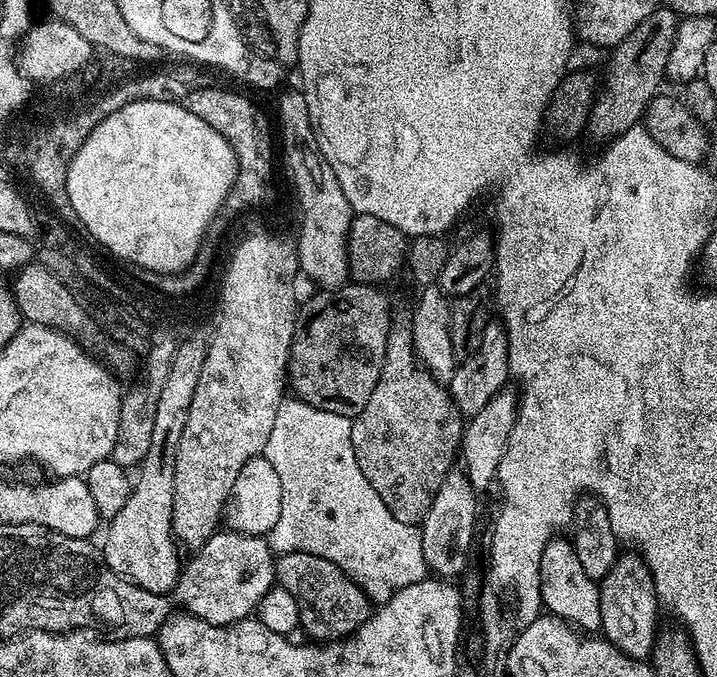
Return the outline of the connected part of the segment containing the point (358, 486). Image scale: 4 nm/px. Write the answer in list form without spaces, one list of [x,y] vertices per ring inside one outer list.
[[[285,398],[280,401],[278,406],[278,415],[274,417],[274,430],[270,430],[270,442],[266,442],[262,456],[263,459],[270,462],[270,466],[274,466],[274,471],[278,474],[278,482],[282,482],[282,510],[278,514],[278,522],[274,522],[274,526],[266,533],[268,545],[272,547],[273,553],[305,552],[306,554],[318,554],[318,558],[326,558],[330,562],[334,562],[334,566],[341,568],[368,595],[369,601],[375,602],[377,605],[385,604],[394,594],[398,594],[398,590],[402,590],[406,586],[414,586],[414,582],[429,579],[430,573],[426,554],[422,554],[420,529],[415,524],[398,522],[398,518],[394,518],[394,514],[390,514],[386,502],[382,502],[378,490],[374,490],[374,486],[370,486],[366,474],[362,474],[362,470],[358,466],[358,458],[354,458],[352,420],[349,417],[326,410],[318,410],[299,398]]]

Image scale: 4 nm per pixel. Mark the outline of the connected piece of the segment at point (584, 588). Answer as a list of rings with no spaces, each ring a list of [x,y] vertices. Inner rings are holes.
[[[554,538],[542,550],[540,559],[540,603],[551,615],[566,621],[573,628],[592,634],[601,627],[602,618],[599,609],[599,583],[582,570],[582,562],[578,562],[576,547],[571,539]],[[564,539],[564,540],[560,540]]]

